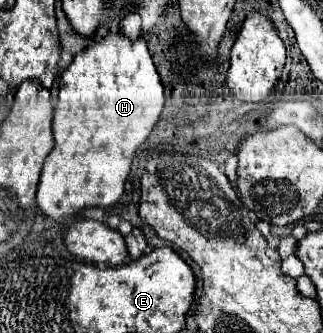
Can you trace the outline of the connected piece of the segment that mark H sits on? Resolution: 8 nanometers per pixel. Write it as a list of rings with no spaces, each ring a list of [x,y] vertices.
[[[107,34],[101,42],[95,42],[91,44],[87,50],[83,50],[81,54],[77,54],[73,58],[73,62],[69,64],[69,68],[63,72],[61,80],[59,80],[59,102],[55,106],[55,116],[53,116],[53,134],[55,134],[55,148],[51,150],[51,154],[45,158],[45,164],[43,164],[43,172],[41,172],[41,182],[39,182],[39,188],[37,188],[37,208],[43,212],[45,218],[57,222],[57,224],[71,224],[73,218],[77,218],[87,206],[101,206],[101,208],[109,208],[113,206],[125,192],[125,180],[129,176],[129,170],[131,170],[131,162],[133,162],[133,156],[135,152],[145,144],[145,140],[149,138],[149,134],[153,132],[159,116],[161,116],[161,110],[163,110],[163,104],[165,104],[165,94],[163,94],[163,84],[159,80],[159,74],[155,70],[155,64],[151,60],[151,54],[147,50],[147,44],[143,38],[139,38],[137,42],[131,42],[129,38],[121,36],[121,34]]]

